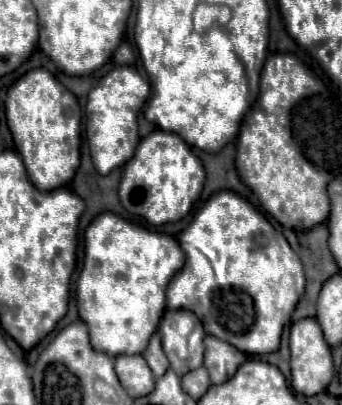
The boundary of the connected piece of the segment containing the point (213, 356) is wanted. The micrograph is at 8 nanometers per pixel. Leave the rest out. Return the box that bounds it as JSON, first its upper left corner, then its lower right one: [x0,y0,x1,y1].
[205,335,243,383]

